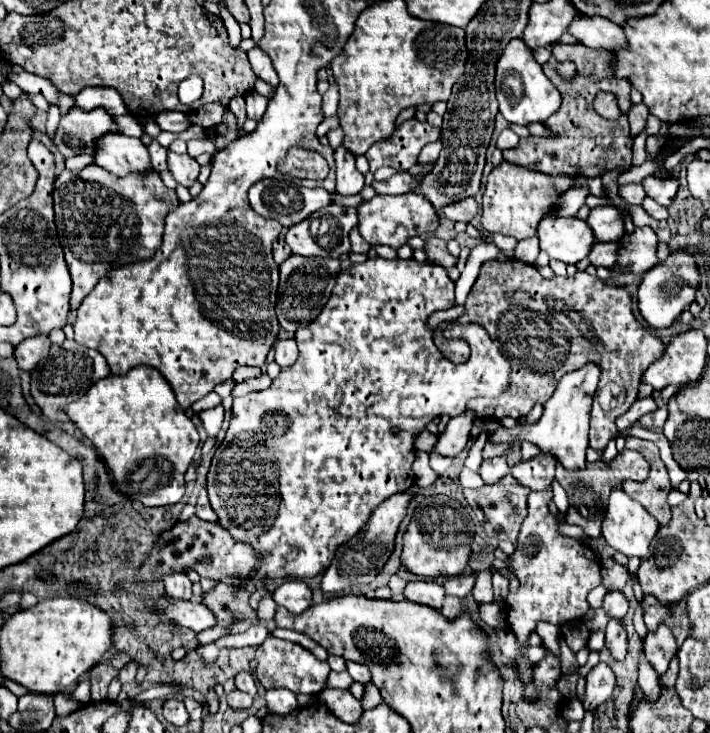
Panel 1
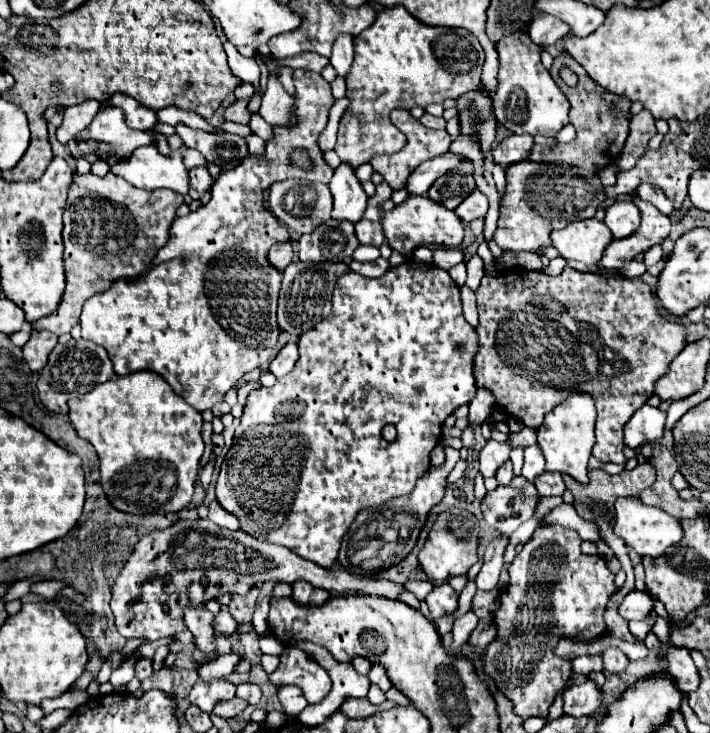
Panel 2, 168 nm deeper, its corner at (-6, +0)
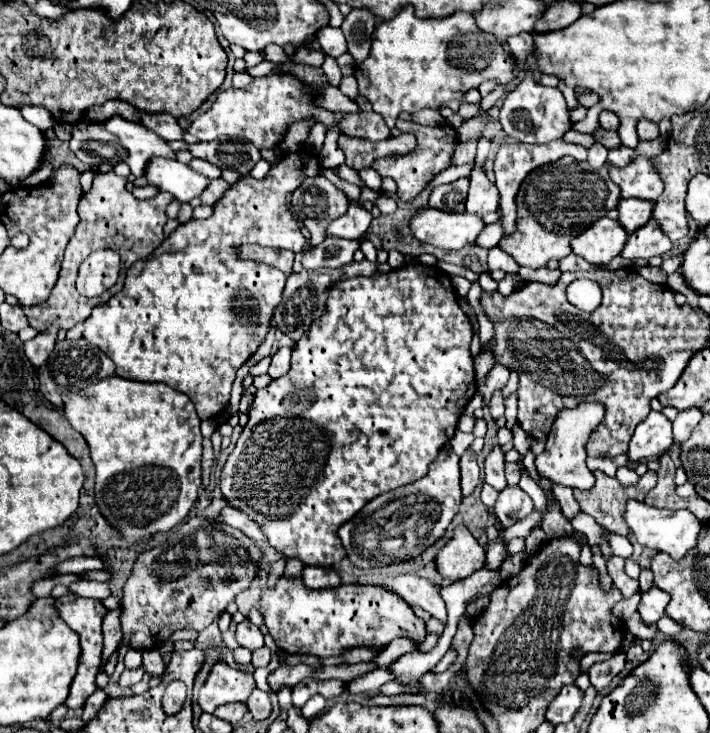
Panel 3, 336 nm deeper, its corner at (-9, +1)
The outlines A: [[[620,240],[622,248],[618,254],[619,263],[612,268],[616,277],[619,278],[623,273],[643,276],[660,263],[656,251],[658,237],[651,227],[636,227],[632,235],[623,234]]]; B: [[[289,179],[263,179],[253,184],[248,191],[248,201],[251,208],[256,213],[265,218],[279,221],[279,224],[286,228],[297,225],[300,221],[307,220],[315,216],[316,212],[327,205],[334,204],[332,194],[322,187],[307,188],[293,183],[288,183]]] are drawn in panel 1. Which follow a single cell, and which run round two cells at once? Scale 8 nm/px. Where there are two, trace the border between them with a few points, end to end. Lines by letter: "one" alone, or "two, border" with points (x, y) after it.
A: one
B: one

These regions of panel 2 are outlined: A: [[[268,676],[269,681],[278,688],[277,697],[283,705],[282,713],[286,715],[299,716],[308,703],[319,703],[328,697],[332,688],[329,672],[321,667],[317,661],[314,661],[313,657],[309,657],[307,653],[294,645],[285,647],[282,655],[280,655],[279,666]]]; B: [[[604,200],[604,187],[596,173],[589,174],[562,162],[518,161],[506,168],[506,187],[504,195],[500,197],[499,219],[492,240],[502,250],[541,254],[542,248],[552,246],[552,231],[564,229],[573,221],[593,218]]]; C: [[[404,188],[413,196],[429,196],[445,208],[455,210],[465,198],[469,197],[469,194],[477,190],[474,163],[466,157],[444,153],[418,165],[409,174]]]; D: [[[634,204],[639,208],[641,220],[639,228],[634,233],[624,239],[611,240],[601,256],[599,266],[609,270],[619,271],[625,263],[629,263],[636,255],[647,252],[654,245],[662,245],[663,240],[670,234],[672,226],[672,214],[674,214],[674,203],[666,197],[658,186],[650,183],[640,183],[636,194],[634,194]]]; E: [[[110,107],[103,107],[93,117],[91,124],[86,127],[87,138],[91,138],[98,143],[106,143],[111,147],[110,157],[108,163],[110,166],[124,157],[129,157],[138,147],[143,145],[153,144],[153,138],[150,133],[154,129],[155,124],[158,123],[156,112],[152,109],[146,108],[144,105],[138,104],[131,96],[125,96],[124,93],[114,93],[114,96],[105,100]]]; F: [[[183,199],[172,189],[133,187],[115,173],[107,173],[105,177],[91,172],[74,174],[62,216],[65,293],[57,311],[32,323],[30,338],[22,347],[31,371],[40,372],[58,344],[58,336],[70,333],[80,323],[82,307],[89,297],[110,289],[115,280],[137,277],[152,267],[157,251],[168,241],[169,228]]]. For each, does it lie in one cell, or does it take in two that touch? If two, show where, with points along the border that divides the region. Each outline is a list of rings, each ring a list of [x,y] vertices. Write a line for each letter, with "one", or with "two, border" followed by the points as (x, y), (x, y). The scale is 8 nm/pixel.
A: two, border (278, 688), (286, 684), (294, 684), (308, 702)
B: one
C: two, border (463, 157), (450, 171), (439, 176), (432, 183), (428, 189), (428, 195)
D: two, border (634, 194), (648, 201), (670, 217)
E: two, border (111, 106), (116, 106), (121, 110), (124, 121), (130, 127), (149, 131)
F: two, border (32, 330), (45, 329), (58, 335)

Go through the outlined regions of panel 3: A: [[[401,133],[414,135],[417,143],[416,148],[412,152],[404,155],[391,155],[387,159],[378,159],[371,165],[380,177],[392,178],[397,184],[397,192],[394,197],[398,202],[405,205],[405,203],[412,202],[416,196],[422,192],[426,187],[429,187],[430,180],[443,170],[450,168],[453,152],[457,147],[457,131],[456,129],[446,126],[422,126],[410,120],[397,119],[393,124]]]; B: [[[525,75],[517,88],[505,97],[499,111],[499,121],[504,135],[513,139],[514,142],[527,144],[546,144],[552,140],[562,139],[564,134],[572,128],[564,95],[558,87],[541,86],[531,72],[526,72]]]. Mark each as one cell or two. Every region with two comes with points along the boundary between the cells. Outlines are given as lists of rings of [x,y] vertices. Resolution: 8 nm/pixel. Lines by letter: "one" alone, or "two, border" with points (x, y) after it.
A: one
B: one

